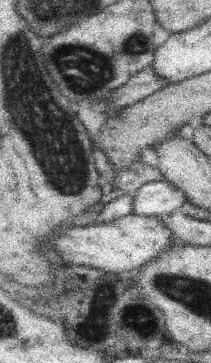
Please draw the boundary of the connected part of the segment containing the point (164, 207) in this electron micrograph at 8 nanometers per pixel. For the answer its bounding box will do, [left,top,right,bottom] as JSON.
[134,181,188,216]

